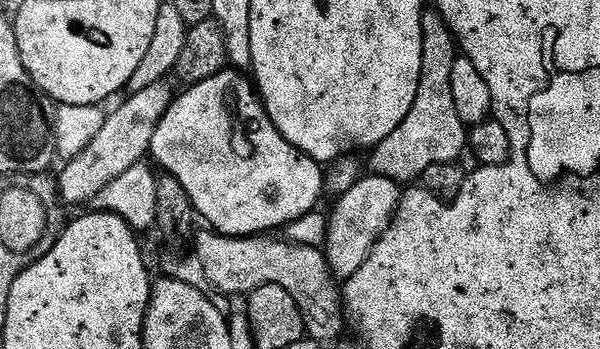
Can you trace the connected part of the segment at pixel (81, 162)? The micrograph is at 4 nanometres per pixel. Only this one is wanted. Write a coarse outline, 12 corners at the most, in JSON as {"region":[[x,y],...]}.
{"region":[[170,83],[131,92],[57,176],[64,205],[94,201],[148,159]]}

